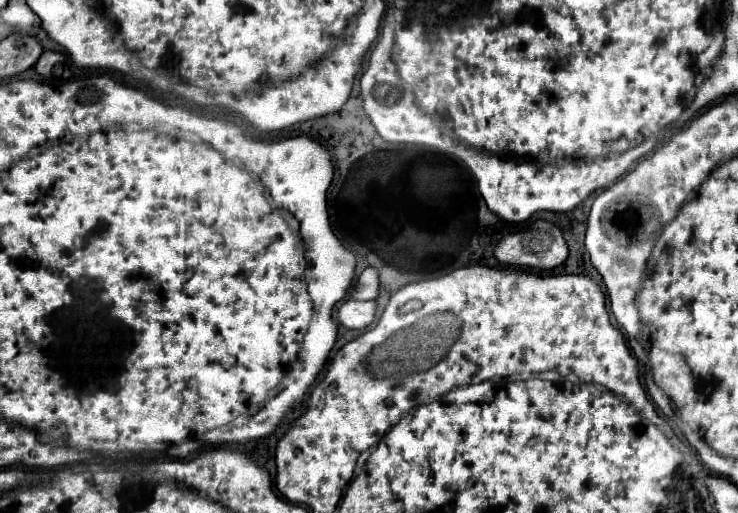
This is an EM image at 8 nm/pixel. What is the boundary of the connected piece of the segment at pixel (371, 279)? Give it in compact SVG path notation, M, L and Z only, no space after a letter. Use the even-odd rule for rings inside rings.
M366 267L364 273L358 277L358 283L352 291L352 299L360 299L360 301L368 301L368 299L376 299L380 291L380 277L378 277L378 269L376 267Z

